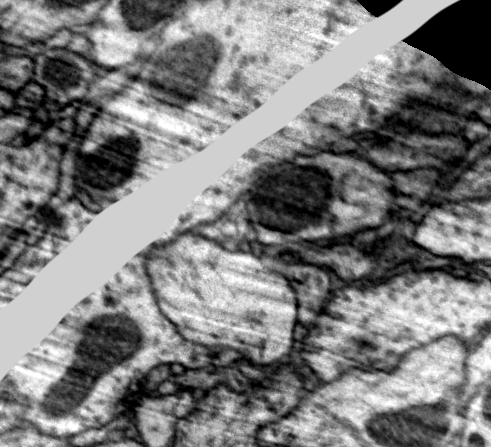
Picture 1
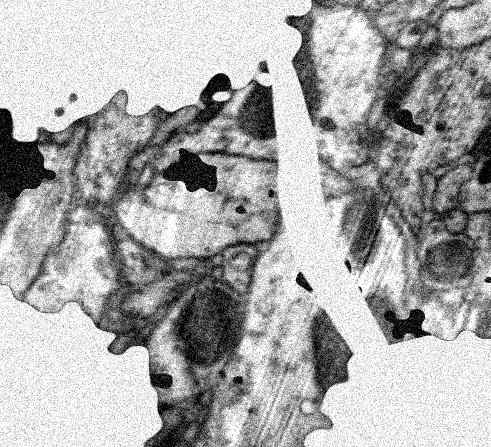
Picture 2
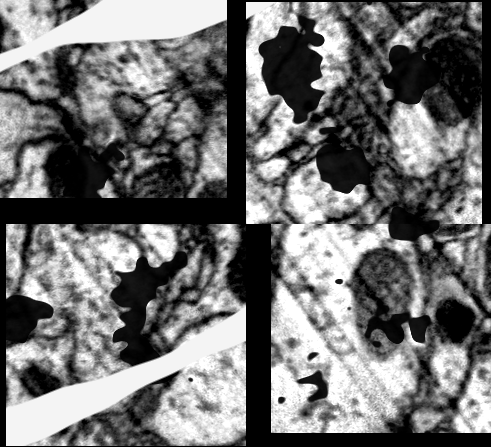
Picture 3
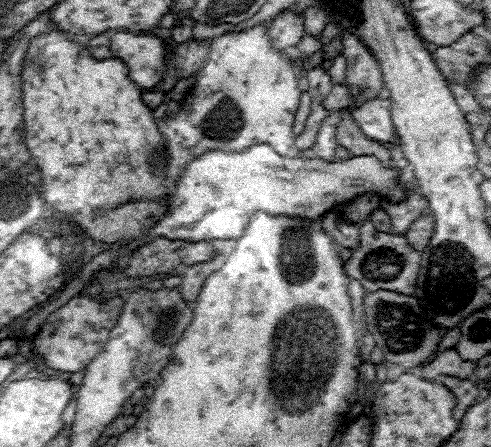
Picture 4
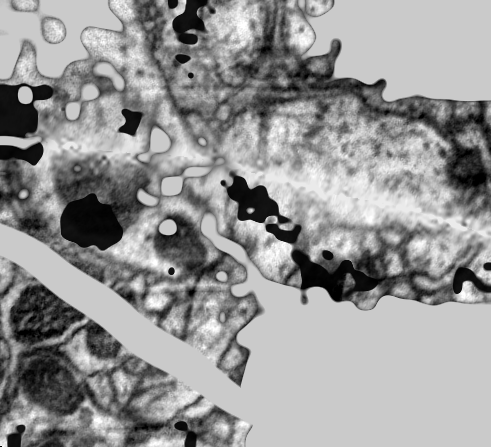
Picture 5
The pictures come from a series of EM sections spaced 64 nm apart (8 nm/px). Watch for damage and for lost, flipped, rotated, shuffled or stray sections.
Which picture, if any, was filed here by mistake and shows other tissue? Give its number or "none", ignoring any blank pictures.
none

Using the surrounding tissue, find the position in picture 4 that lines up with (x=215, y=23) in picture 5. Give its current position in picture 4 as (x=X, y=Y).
(x=87, y=350)

